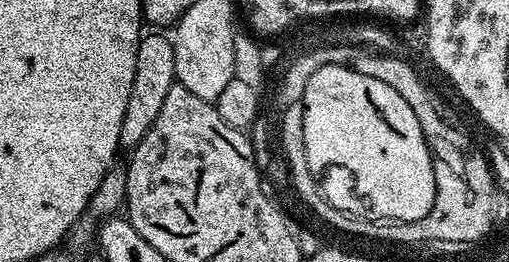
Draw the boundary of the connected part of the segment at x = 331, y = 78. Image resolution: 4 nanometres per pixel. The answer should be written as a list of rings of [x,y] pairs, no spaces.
[[[328,65],[316,69],[316,73],[312,73],[312,77],[308,77],[301,95],[304,111],[304,149],[310,171],[316,176],[326,199],[334,199],[334,203],[338,203],[338,207],[347,207],[349,211],[362,211],[362,215],[399,215],[407,223],[414,221],[414,215],[422,215],[422,211],[426,211],[426,207],[433,207],[433,199],[436,197],[436,181],[430,160],[430,150],[426,144],[420,121],[416,121],[416,113],[412,113],[412,109],[408,109],[408,101],[404,101],[404,97],[400,97],[400,93],[396,93],[396,89],[384,85],[384,81],[376,81],[376,77],[364,77],[364,73],[356,73],[351,67]]]

